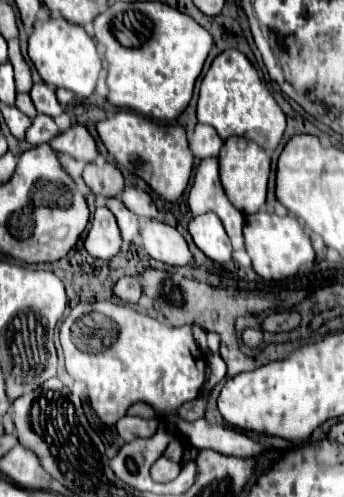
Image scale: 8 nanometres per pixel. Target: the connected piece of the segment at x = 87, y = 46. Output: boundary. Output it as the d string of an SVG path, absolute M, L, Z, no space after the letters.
M62 17L36 21L28 39L28 55L46 85L70 89L78 97L90 97L94 93L98 75L102 71L102 57L96 51L94 39L80 25L72 25Z

